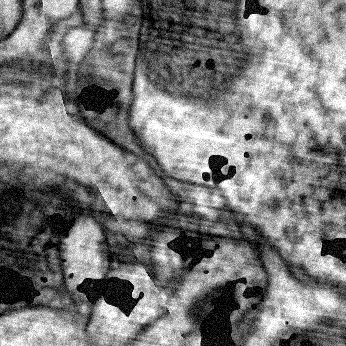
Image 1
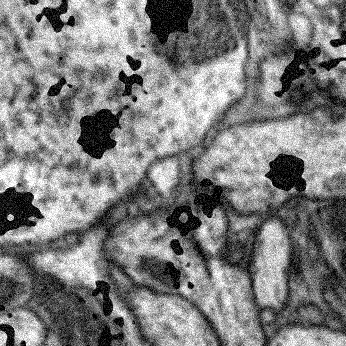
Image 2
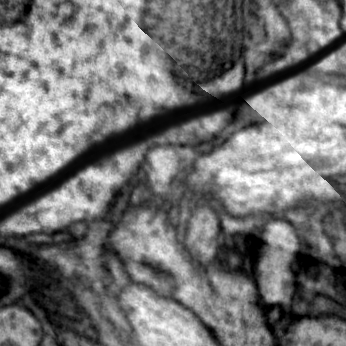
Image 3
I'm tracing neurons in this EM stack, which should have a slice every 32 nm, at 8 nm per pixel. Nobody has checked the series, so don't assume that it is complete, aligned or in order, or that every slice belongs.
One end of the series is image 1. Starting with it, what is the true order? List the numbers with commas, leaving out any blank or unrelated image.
1, 2, 3

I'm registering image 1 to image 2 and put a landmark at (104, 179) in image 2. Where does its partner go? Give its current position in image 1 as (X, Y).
(267, 206)

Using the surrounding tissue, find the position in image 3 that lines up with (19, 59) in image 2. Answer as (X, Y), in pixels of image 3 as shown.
(46, 99)

